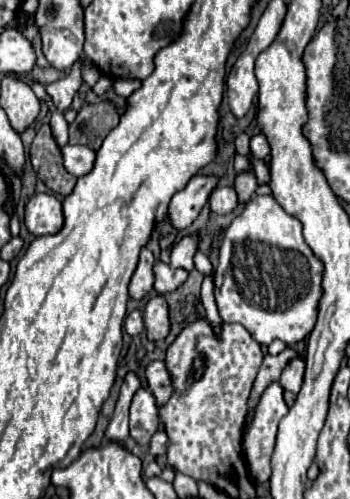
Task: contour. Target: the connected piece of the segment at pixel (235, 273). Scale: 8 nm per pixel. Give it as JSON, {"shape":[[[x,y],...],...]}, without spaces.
{"shape":[[[256,195],[230,223],[220,245],[220,261],[216,267],[214,285],[220,317],[226,323],[244,325],[260,345],[270,345],[274,339],[280,339],[286,345],[294,345],[306,339],[316,325],[318,305],[322,297],[322,273],[324,265],[306,245],[300,221],[288,215],[272,195]]]}

